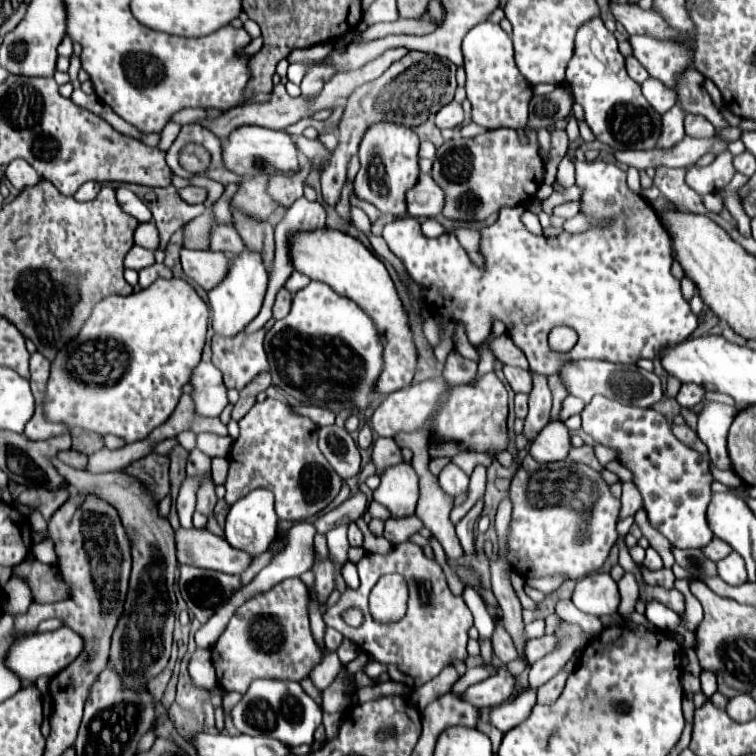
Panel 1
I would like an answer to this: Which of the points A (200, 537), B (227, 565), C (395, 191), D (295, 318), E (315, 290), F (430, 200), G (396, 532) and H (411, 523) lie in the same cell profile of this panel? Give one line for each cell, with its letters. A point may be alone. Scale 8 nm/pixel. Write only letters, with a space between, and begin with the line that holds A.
A B
C
D E
F
G H

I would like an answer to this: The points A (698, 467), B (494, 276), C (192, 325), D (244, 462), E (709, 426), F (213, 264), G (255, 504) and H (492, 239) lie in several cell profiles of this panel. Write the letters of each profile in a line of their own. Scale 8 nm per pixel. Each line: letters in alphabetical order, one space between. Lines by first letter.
A
B H
C
D
E
F
G

